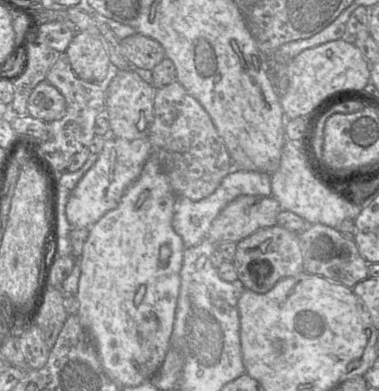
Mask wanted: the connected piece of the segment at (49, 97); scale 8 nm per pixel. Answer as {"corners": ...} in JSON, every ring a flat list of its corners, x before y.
{"corners":[[44,80,33,89,27,102,27,112,33,118,46,123,61,119,66,112,63,95]]}

